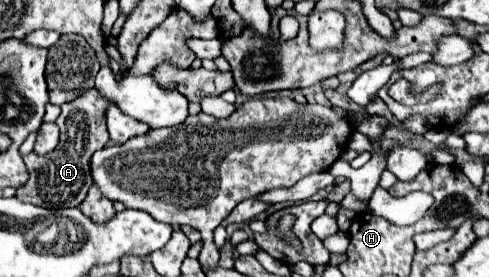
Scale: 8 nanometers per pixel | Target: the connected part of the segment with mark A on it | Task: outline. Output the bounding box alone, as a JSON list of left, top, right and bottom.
[16,87,114,209]

